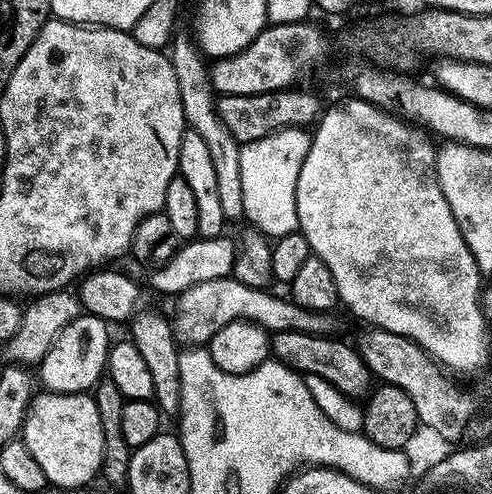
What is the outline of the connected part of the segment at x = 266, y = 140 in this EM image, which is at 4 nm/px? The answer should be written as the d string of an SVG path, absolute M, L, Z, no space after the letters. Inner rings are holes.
M286 127L283 131L275 131L269 137L261 137L261 141L244 143L241 146L241 194L244 195L243 214L246 222L255 230L268 237L288 235L299 230L295 190L297 177L301 173L301 165L311 148L311 135L302 127Z

